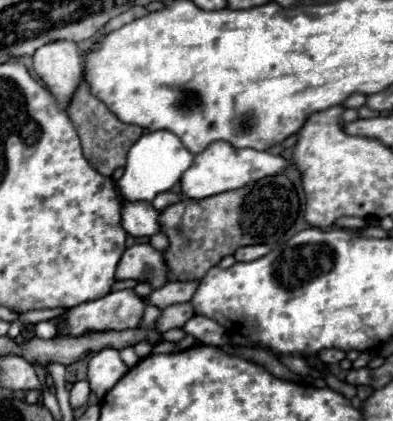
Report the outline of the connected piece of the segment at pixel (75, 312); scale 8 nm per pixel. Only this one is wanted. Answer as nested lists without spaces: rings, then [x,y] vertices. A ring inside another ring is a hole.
[[[132,288],[128,290],[118,290],[118,292],[108,292],[100,300],[90,300],[80,306],[74,306],[66,310],[64,324],[66,324],[66,334],[70,336],[82,336],[84,332],[102,332],[102,330],[128,330],[128,328],[140,328],[142,316],[144,316],[146,300],[142,300]]]

